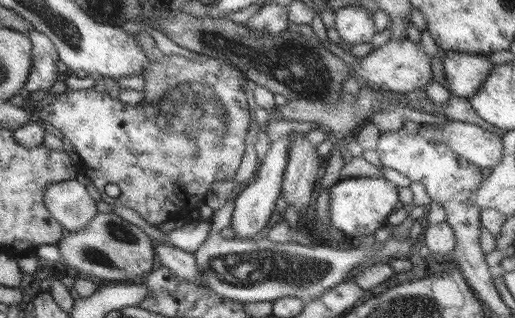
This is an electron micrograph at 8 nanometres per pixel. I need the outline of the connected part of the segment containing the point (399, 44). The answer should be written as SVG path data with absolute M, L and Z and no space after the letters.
M408 36L388 41L358 61L360 67L350 67L350 71L358 74L358 78L363 78L363 81L357 81L360 87L366 86L364 80L367 80L376 84L377 89L382 87L391 92L413 94L415 89L425 91L426 86L434 78L431 60L428 59L424 45L412 42Z

